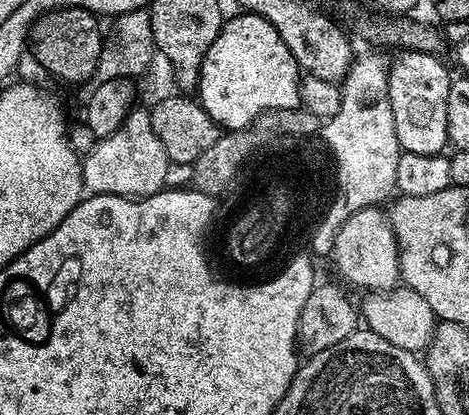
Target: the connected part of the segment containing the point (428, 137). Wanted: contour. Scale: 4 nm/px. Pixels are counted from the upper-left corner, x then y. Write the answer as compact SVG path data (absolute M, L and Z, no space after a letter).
M401 51L399 58L390 63L388 96L391 98L392 114L395 117L396 135L405 152L420 152L420 156L441 154L447 149L448 136L448 88L452 74L446 71L441 57L424 51Z

